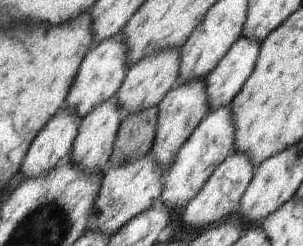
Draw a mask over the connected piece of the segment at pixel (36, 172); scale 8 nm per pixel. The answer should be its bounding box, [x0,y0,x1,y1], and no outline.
[20,108,80,181]

